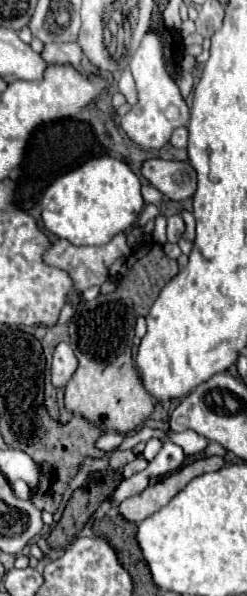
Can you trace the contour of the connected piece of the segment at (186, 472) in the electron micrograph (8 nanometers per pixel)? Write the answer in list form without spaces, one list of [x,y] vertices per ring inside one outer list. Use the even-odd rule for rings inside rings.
[[[203,457],[203,459],[197,459],[191,465],[185,465],[179,471],[167,475],[165,479],[149,485],[143,493],[125,499],[119,505],[119,511],[121,511],[121,515],[125,519],[139,523],[145,517],[153,515],[163,505],[167,505],[191,479],[195,479],[195,477],[199,477],[203,473],[209,473],[209,471],[219,471],[223,465],[225,465],[223,457]]]

